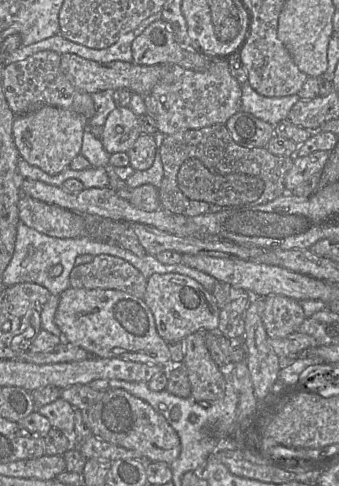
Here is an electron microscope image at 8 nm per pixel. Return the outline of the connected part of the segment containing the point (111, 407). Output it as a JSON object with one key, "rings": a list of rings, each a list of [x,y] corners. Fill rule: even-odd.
{"rings":[[[109,388],[87,410],[88,427],[101,440],[140,452],[145,462],[165,462],[171,465],[180,455],[181,442],[177,432],[165,417],[150,404],[122,388]]]}

